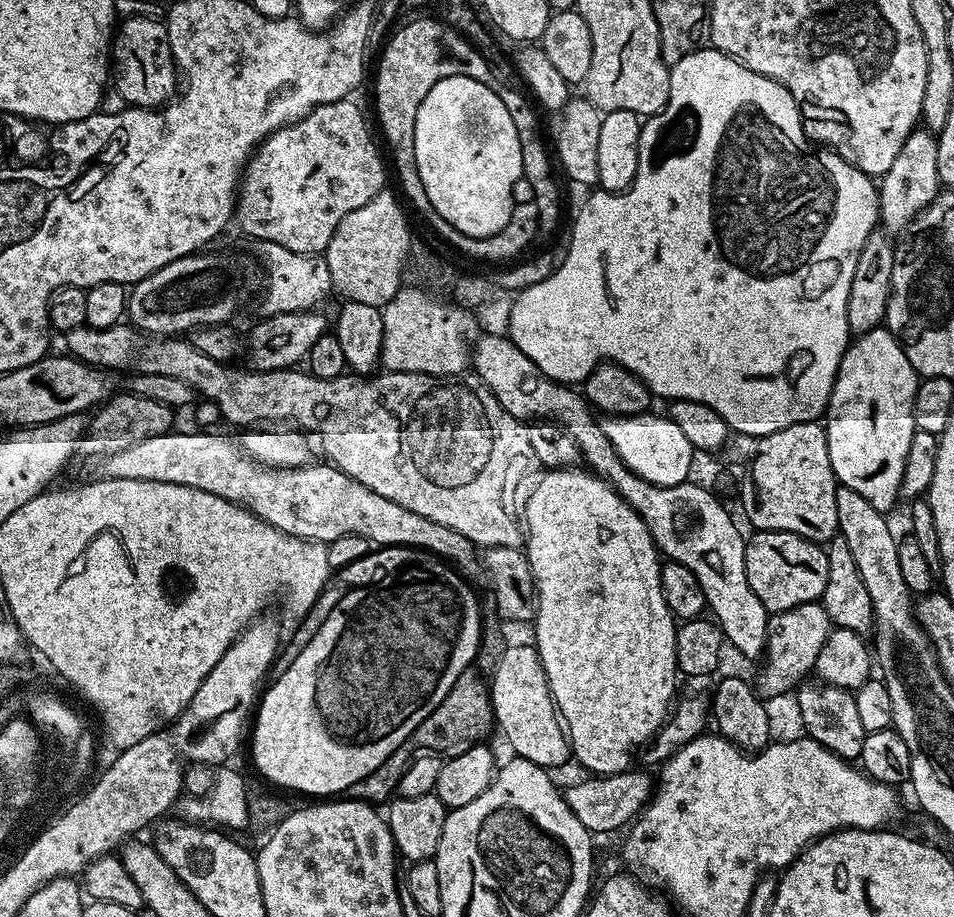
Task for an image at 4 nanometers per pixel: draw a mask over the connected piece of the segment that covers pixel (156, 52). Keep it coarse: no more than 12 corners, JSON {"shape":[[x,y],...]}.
{"shape":[[130,16],[110,76],[125,105],[159,109],[178,91],[167,27]]}

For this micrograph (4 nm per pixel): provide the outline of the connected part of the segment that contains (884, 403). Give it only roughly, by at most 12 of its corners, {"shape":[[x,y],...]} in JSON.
{"shape":[[881,326],[845,348],[830,466],[885,514],[917,431],[918,377]]}

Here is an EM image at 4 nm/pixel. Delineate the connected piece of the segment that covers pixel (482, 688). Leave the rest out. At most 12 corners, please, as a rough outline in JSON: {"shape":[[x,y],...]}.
{"shape":[[458,674],[450,694],[408,739],[356,784],[387,801],[418,750],[445,758],[494,732],[489,681]]}

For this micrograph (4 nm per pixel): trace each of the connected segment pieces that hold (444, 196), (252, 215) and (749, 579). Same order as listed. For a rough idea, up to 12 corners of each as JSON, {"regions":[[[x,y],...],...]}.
{"regions":[[[443,76],[414,122],[430,206],[463,236],[510,222],[510,110]],[[351,99],[264,137],[235,227],[324,254],[386,188]],[[756,530],[746,582],[769,614],[823,597],[828,554],[789,532]]]}

